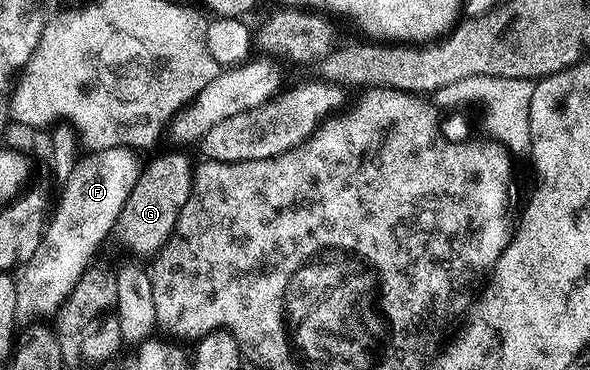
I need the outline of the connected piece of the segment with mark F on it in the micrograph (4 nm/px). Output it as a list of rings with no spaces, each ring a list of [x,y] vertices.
[[[105,149],[99,153],[87,152],[79,160],[78,165],[68,177],[61,182],[62,194],[58,197],[58,206],[53,206],[52,216],[42,234],[40,247],[32,255],[30,261],[21,266],[22,277],[17,278],[18,308],[26,311],[29,307],[34,313],[57,314],[58,308],[68,299],[82,274],[87,272],[90,256],[106,241],[106,236],[119,222],[126,208],[126,200],[130,198],[132,187],[136,187],[136,179],[140,172],[139,154],[133,149]]]

